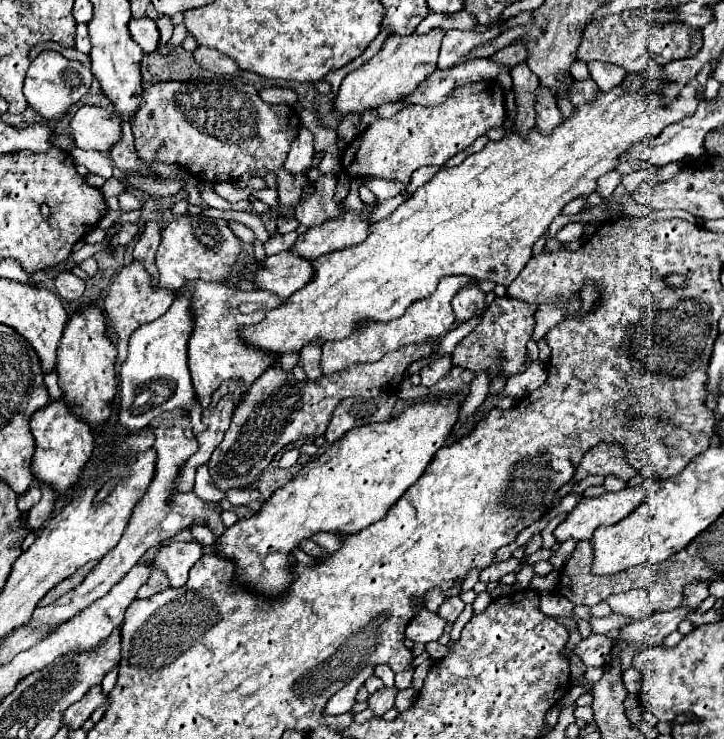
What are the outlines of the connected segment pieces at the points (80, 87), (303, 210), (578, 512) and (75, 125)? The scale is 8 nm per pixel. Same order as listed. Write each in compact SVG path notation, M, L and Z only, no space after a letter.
M47 49L47 51L41 51L37 59L31 63L31 67L27 69L23 93L25 93L27 103L35 111L39 111L45 119L59 119L69 111L73 103L77 103L89 91L91 81L93 81L93 73L87 65L83 65L81 61L67 59L61 53Z
M323 175L315 183L317 187L315 195L311 195L307 201L297 205L295 219L305 227L315 227L329 219L341 217L343 207L341 203L335 201L335 185L337 185L337 179L333 175Z
M625 487L615 493L603 493L601 497L583 497L567 519L555 529L557 541L567 539L591 539L599 525L615 525L635 511L649 497L645 487Z
M83 105L69 119L71 137L81 149L107 151L121 137L121 117L97 105Z

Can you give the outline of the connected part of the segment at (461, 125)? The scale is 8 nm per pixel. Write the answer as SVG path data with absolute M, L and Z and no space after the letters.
M479 81L453 89L449 99L437 107L409 105L389 119L377 119L357 135L343 153L343 169L355 179L387 179L409 183L413 171L423 165L441 167L449 157L469 147L489 129L505 121L505 91L495 81Z

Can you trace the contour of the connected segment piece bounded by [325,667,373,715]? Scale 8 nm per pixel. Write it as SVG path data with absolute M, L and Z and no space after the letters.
M373 667L363 669L357 679L353 679L347 687L343 687L343 691L339 691L335 697L329 699L329 703L325 705L325 715L339 715L339 713L347 713L351 711L351 707L355 705L355 695L359 691L359 687L365 683L367 677L373 675Z

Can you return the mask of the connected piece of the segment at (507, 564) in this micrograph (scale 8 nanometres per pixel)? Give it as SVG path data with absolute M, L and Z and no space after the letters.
M511 557L511 559L507 559L507 561L493 563L491 567L483 569L483 571L479 573L479 581L485 581L485 583L489 583L489 581L499 581L503 575L515 571L517 565L519 565L519 559L515 559L515 557Z

